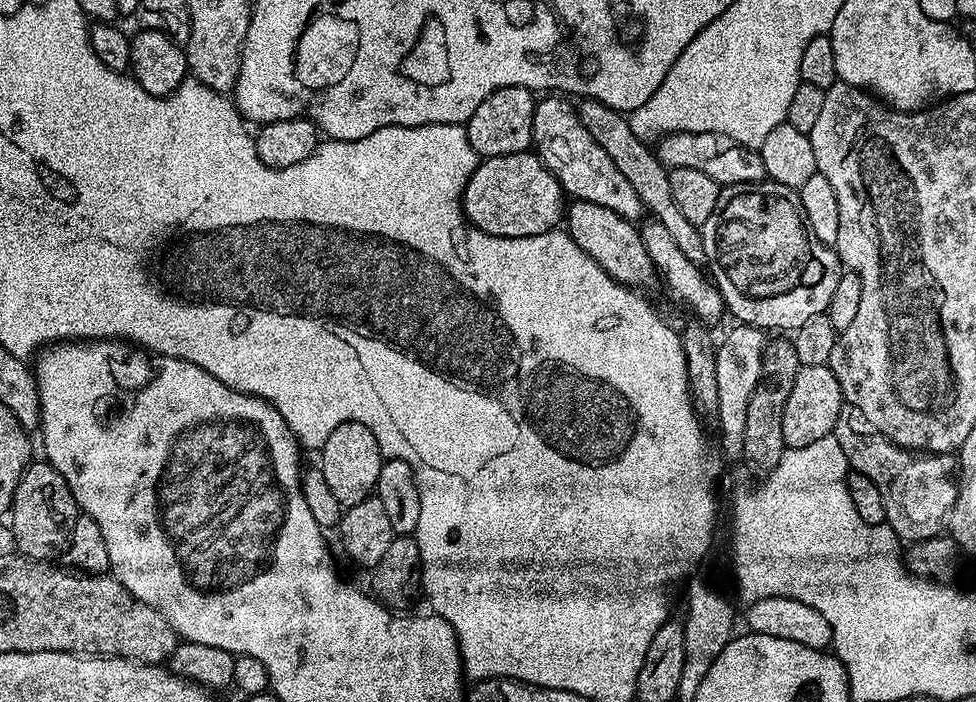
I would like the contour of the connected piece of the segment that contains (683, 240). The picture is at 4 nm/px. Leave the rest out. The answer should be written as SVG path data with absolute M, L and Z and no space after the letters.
M587 98L579 101L578 111L582 126L586 126L586 130L590 130L590 134L594 138L594 142L598 142L598 146L602 146L602 150L606 150L610 162L614 162L614 166L618 166L620 173L626 177L626 182L630 182L630 186L634 186L634 190L642 198L645 209L650 213L651 219L666 228L667 233L674 238L682 253L688 255L699 266L703 265L705 263L704 240L700 237L701 229L690 223L682 215L682 210L678 210L678 206L674 202L674 193L670 190L669 169L665 168L655 151L634 134L630 128L628 116L623 112L615 112L614 109L602 102Z

